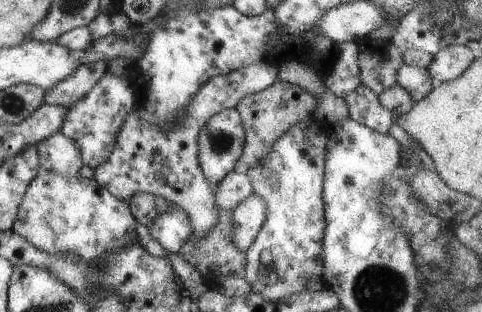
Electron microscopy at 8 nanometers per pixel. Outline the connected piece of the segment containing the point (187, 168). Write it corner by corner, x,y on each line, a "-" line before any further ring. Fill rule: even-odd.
263,61
226,75
210,78
198,89
184,111
176,115
174,122
167,125
156,125
140,120
134,107
125,117
113,152
107,162
94,170
92,178
123,201
139,193
164,196
186,212
193,226
193,233
199,237
205,236
218,221
219,207
215,204
216,194
213,186
200,169
199,131
214,114
236,108
246,96
257,94
271,86
278,80
277,75
278,68

